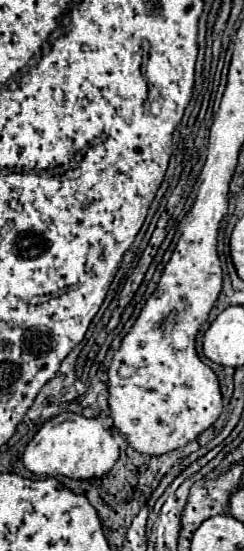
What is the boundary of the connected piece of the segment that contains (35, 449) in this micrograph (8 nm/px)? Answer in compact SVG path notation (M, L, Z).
M60 413L46 421L24 451L24 465L34 475L66 475L70 479L102 477L112 469L120 449L110 427L116 430L110 417L105 423L98 419L86 419L78 413Z

